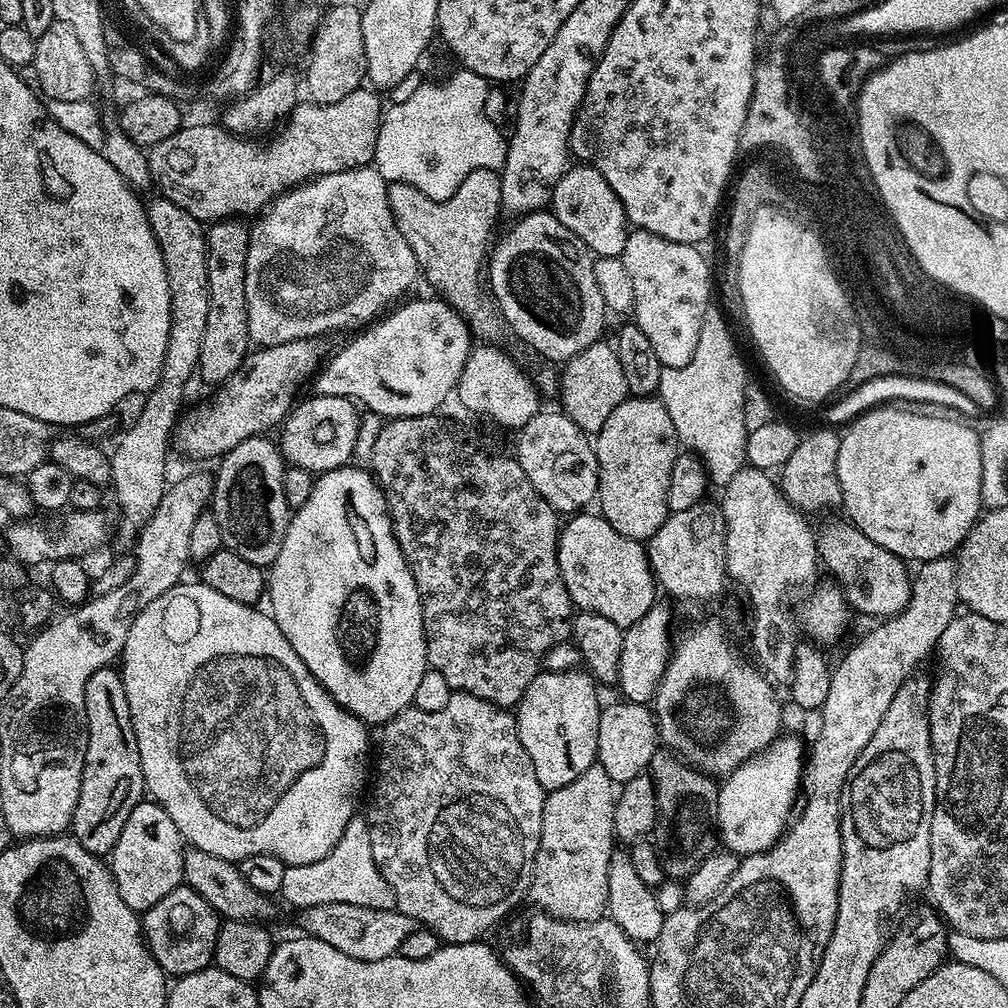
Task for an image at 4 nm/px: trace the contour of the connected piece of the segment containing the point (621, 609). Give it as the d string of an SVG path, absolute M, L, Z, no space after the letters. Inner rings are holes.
M581 511L569 520L572 521L565 528L563 525L559 529L556 553L558 570L573 605L586 612L602 614L602 618L610 618L619 628L629 628L658 600L658 585L648 561L647 547L641 541L618 534L618 530L595 511Z

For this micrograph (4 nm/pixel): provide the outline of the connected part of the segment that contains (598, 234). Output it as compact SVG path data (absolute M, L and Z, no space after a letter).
M576 162L567 172L558 178L558 186L554 186L550 211L553 216L570 230L588 247L588 251L601 256L623 257L626 238L630 231L627 216L624 215L622 202L618 202L618 194L610 190L610 182L598 174L590 164Z

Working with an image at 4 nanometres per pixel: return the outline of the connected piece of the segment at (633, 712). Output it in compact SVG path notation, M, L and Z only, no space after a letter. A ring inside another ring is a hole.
M619 702L601 707L598 718L598 750L596 759L619 786L649 771L652 757L658 751L658 733L653 713L645 705Z

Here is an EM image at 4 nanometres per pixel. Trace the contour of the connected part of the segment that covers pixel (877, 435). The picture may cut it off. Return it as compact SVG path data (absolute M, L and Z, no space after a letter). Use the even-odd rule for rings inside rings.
M879 406L862 413L843 429L840 437L840 449L838 450L838 482L840 483L840 498L843 511L848 511L847 519L866 534L872 542L890 553L900 557L905 562L923 562L926 560L937 560L943 556L951 557L959 549L966 534L976 525L982 515L980 505L980 491L982 490L982 456L979 453L980 432L970 425L963 424L960 420L951 420L951 415L927 416L927 411L911 412L908 406Z

